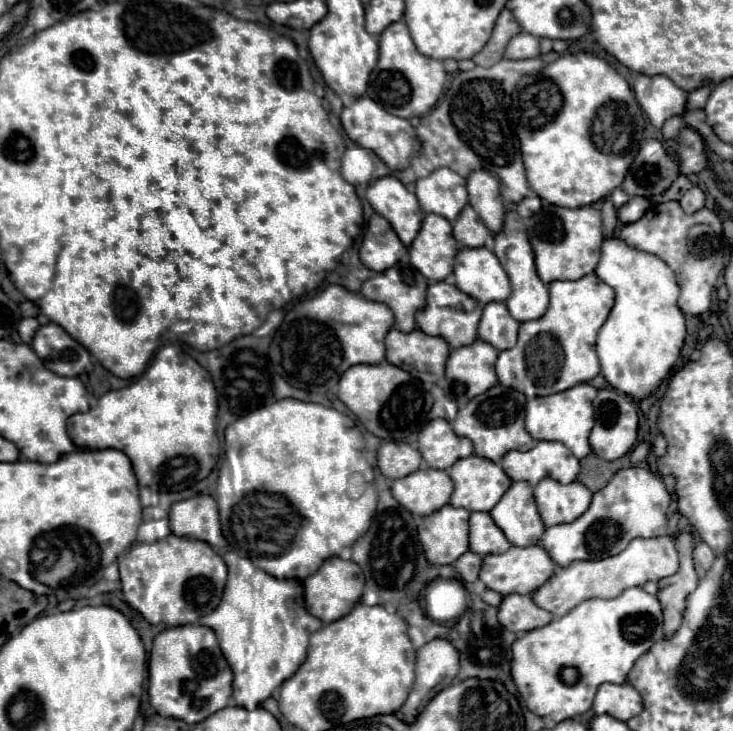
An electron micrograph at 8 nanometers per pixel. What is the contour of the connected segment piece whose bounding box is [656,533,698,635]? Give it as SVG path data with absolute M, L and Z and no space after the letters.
M680 533L676 537L676 547L680 553L680 569L672 577L660 579L658 583L658 599L664 611L664 631L672 635L682 621L682 611L686 607L686 597L698 587L698 575L692 563L694 537L690 533Z

